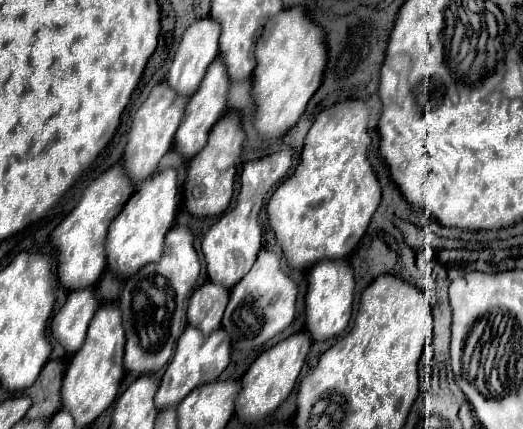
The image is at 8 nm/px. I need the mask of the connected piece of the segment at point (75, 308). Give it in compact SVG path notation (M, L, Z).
M93 288L73 290L67 296L65 306L53 316L51 332L69 354L75 354L83 346L87 326L97 308L99 308L99 300Z

